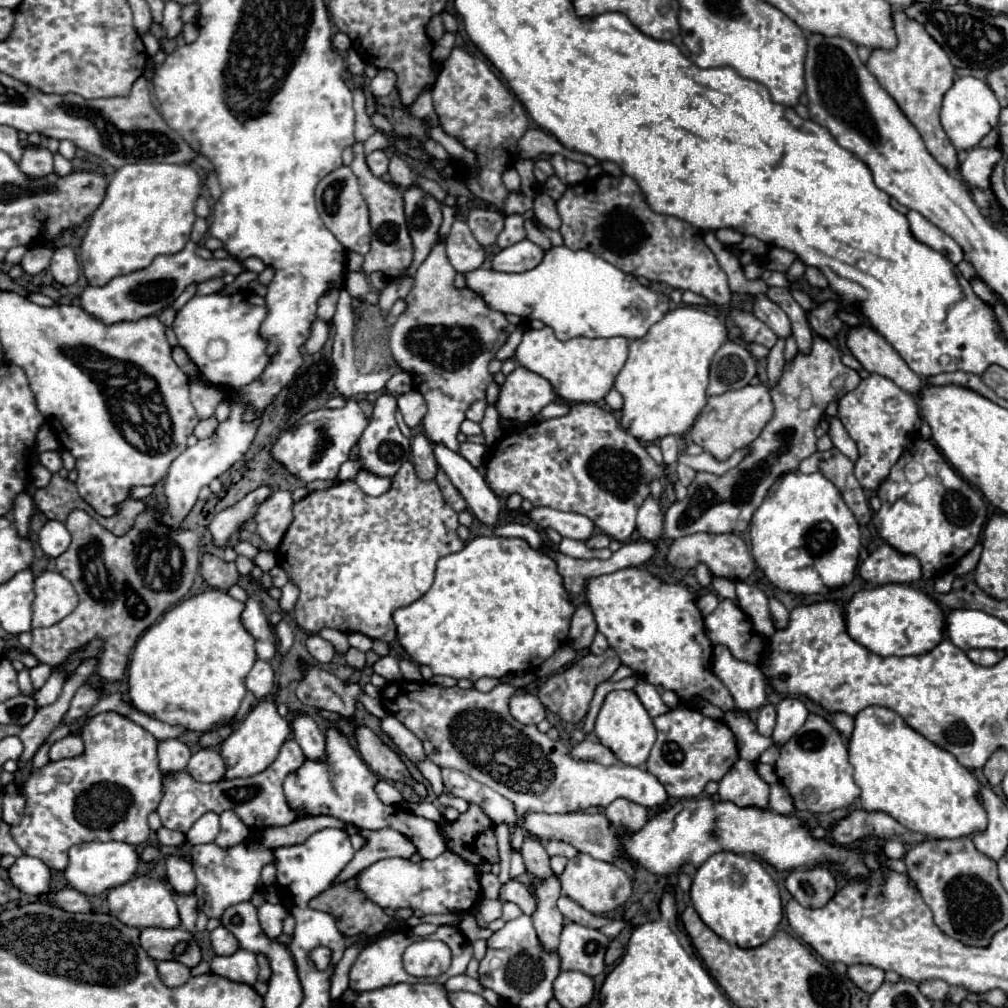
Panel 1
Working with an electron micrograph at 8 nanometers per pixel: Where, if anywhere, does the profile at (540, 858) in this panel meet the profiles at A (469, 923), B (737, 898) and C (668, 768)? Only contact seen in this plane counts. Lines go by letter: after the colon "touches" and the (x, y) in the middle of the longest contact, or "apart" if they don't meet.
A: apart
B: apart
C: apart

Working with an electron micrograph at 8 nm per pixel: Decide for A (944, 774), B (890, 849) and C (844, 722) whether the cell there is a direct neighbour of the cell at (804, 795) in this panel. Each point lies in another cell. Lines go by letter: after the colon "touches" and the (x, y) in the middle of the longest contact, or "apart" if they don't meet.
A: touches (853, 770)
B: apart
C: touches (836, 729)

